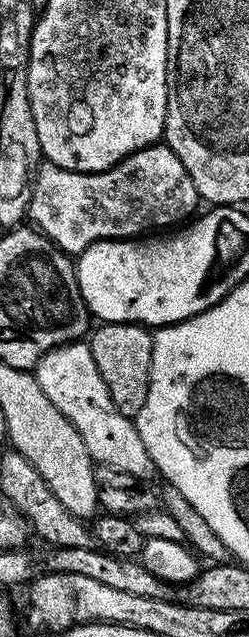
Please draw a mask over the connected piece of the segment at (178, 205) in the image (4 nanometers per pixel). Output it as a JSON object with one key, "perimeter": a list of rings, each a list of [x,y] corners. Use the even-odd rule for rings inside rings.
{"perimeter":[[[156,144],[154,146],[147,146],[144,150],[139,150],[135,154],[127,155],[122,162],[118,162],[116,166],[112,166],[110,170],[104,170],[101,174],[78,174],[75,170],[62,170],[60,166],[52,166],[50,164],[40,165],[31,187],[31,203],[27,206],[27,218],[34,229],[38,230],[40,234],[44,234],[64,254],[78,256],[83,254],[94,242],[135,240],[140,236],[146,235],[148,232],[166,231],[163,230],[166,226],[171,226],[170,228],[178,227],[180,224],[186,223],[196,213],[195,205],[200,205],[200,202],[201,199],[197,188],[193,188],[193,180],[189,180],[189,172],[185,172],[185,164],[181,164],[181,160],[177,160],[177,152],[173,152],[166,144]]]}

